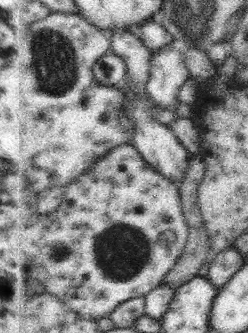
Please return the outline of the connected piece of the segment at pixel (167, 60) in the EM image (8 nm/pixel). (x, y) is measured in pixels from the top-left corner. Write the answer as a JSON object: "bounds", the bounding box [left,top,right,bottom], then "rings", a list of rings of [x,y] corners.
{"bounds":[149,44,194,108],"rings":[[[175,44],[154,53],[149,94],[160,107],[178,108],[182,86],[194,78],[184,54]]]}

